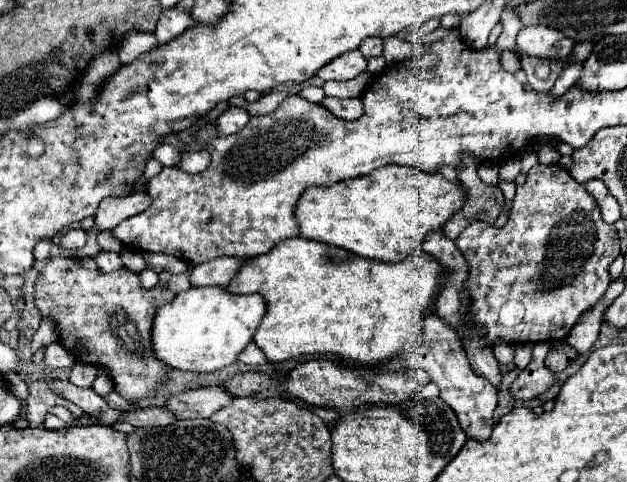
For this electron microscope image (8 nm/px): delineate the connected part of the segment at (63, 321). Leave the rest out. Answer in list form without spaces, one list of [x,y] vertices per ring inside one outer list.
[[[51,258],[45,264],[45,268],[39,272],[39,278],[35,282],[37,308],[41,310],[43,318],[51,316],[55,320],[57,330],[59,330],[59,342],[63,344],[63,348],[67,352],[71,352],[73,358],[77,356],[77,360],[89,362],[93,366],[97,366],[97,364],[105,366],[115,382],[115,390],[129,400],[139,400],[149,394],[155,394],[157,386],[165,380],[165,376],[169,372],[169,368],[155,358],[153,348],[151,348],[153,314],[155,314],[157,306],[167,302],[167,292],[171,292],[171,290],[167,286],[159,286],[159,284],[151,290],[141,288],[137,274],[129,272],[127,268],[103,274],[103,272],[99,272],[93,258],[85,258],[81,262],[81,266],[69,258]]]

